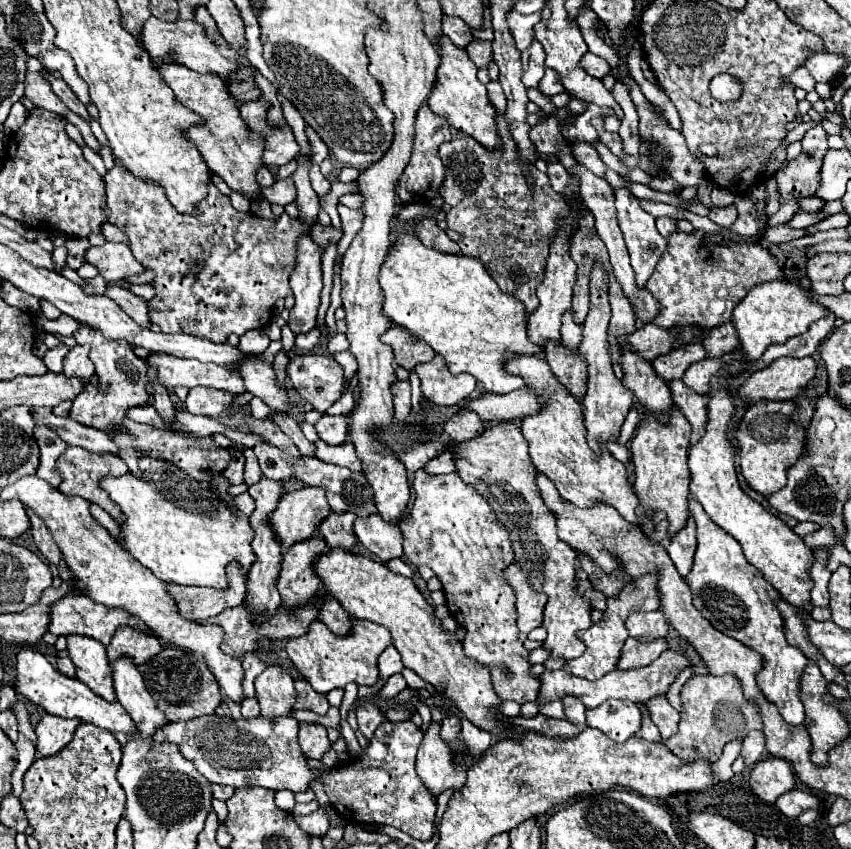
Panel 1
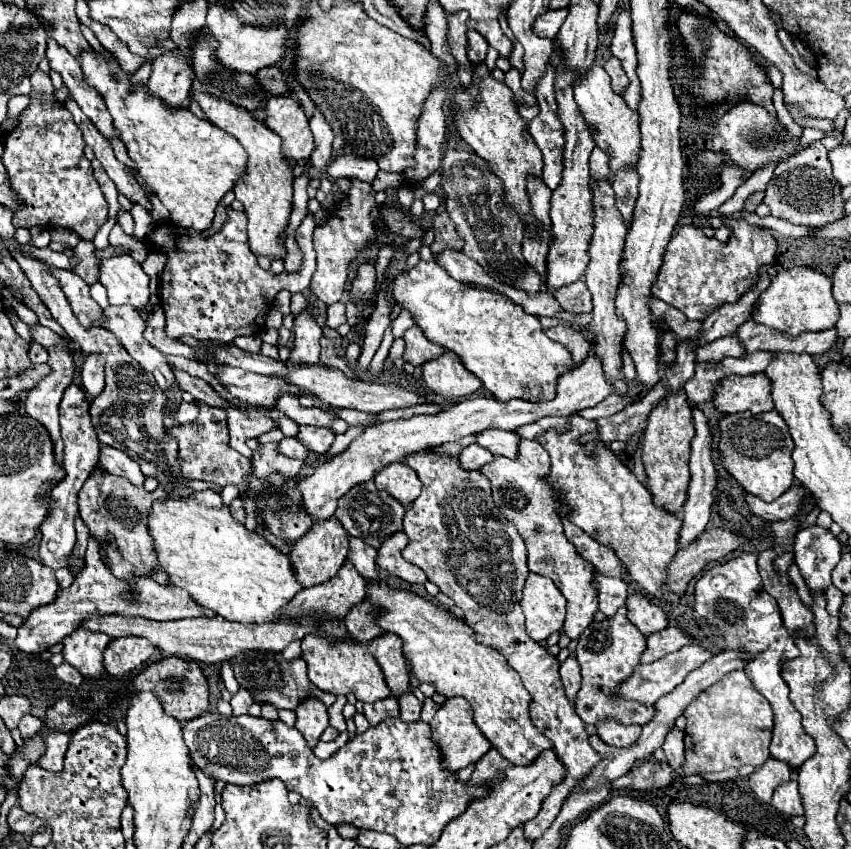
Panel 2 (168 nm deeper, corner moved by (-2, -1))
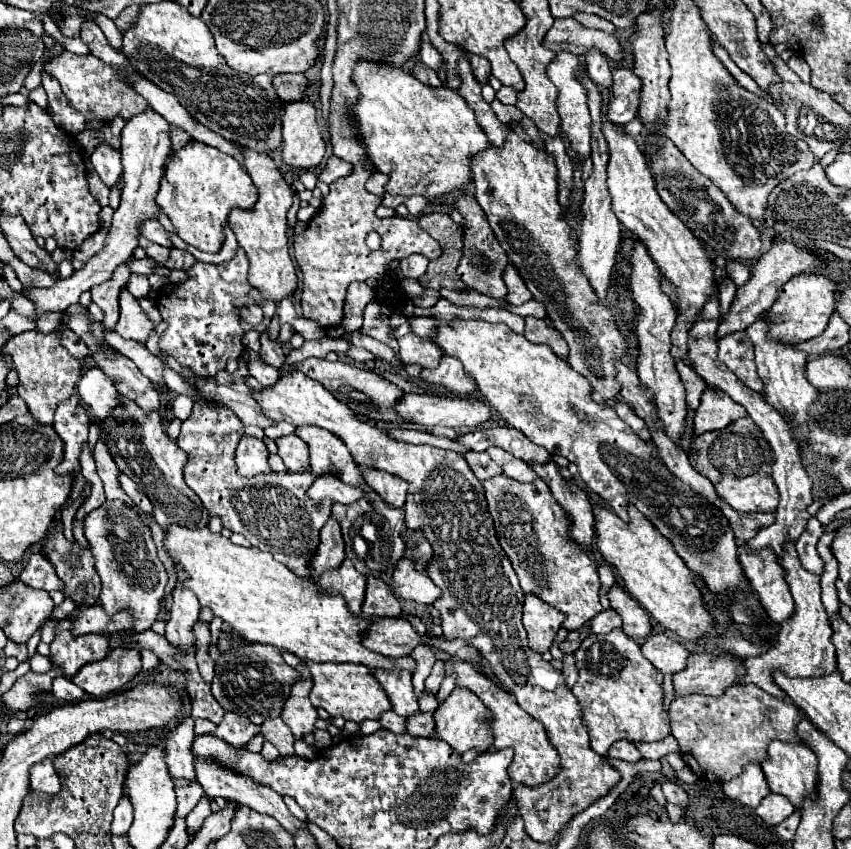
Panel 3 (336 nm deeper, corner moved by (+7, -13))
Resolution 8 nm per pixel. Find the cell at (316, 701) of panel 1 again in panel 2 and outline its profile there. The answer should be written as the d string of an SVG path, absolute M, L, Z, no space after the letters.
M246 651L244 655L236 655L230 663L232 663L232 671L234 671L238 685L242 689L250 691L254 703L258 703L258 705L270 703L276 709L296 709L308 695L316 695L326 707L330 707L336 701L334 695L324 693L318 687L314 687L314 683L310 683L308 675L306 675L306 661L302 657L286 661L282 657L282 653Z

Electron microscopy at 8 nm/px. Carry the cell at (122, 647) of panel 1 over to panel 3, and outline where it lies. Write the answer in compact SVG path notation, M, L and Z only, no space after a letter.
M111 649L103 661L83 665L71 681L95 697L123 689L141 671L141 653L135 649Z

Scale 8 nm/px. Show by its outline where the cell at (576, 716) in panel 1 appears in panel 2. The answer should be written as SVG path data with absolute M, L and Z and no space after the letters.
M568 657L562 667L560 667L560 675L562 675L562 683L564 683L564 689L566 689L566 695L568 699L574 703L576 699L576 693L580 689L580 665L576 661L576 657Z

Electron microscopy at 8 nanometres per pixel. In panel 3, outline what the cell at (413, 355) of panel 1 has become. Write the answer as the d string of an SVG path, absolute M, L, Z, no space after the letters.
M409 333L405 337L397 339L399 343L399 357L405 365L417 363L427 369L435 369L441 361L441 351L431 343L431 339L421 339L415 333Z

